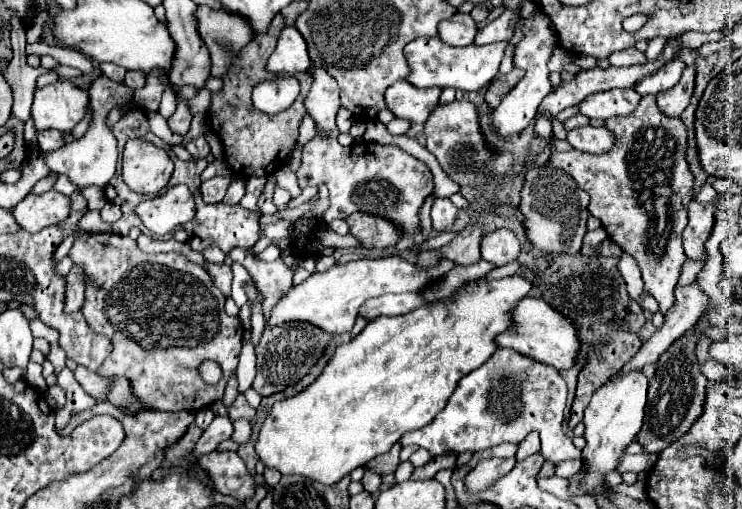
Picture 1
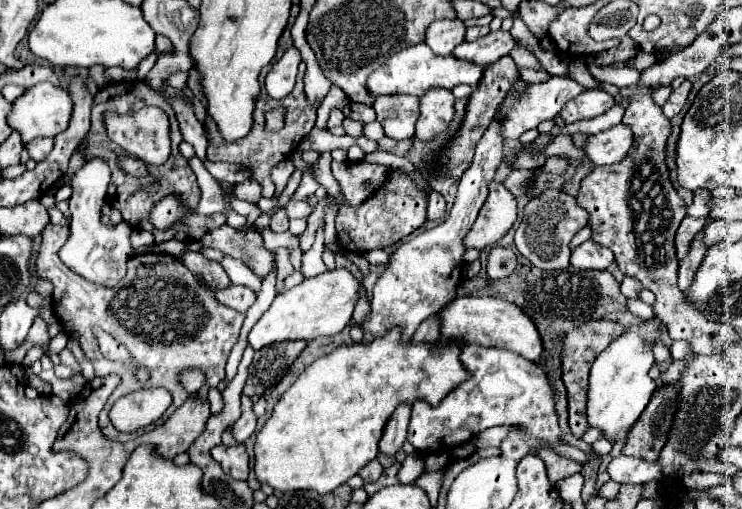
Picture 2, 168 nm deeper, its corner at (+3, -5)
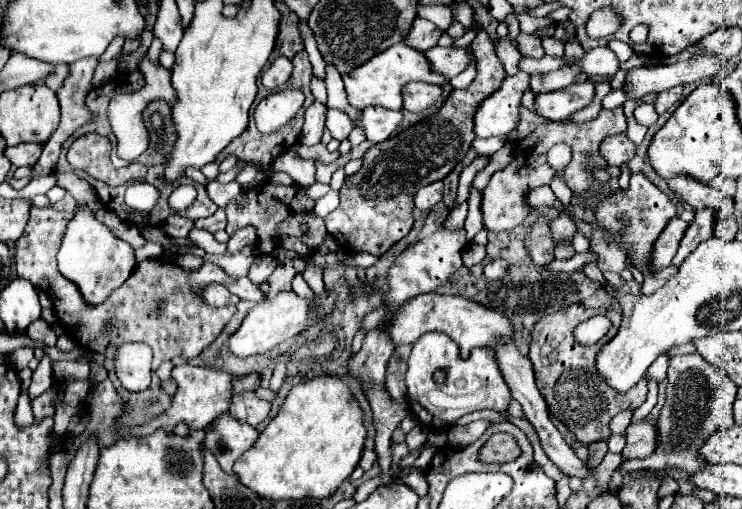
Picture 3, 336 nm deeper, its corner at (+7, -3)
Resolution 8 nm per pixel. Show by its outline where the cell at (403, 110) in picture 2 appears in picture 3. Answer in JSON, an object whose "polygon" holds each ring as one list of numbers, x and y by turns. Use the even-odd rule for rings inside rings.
{"polygon":[[368,106,362,112,362,128,370,142,384,142,388,140,396,128,402,124,400,110,388,110,382,106]]}

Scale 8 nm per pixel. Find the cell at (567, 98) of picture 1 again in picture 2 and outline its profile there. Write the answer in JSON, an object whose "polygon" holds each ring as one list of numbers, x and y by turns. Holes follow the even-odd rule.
{"polygon":[[550,78,540,84,528,84,528,92,524,92,524,96,512,96,512,100,504,100,502,114,498,114,498,120,502,122,502,136,518,138,522,132,536,128,542,120,552,120,556,114,560,114,560,108,580,92,584,92,584,88,572,78]]}

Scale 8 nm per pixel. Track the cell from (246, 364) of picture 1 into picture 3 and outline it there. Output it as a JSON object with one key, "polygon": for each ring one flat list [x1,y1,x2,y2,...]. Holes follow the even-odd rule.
{"polygon":[[242,392,232,398,230,410,228,410,238,422,258,426,270,412,270,402,256,398,254,392]]}

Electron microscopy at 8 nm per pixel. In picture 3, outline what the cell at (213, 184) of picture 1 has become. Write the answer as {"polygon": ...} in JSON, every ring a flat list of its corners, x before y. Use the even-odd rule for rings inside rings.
{"polygon":[[208,182,206,184,208,196,210,200,218,206,218,208,226,208,238,194,240,194,240,184,238,182,230,182,230,184,220,184,220,182]]}

